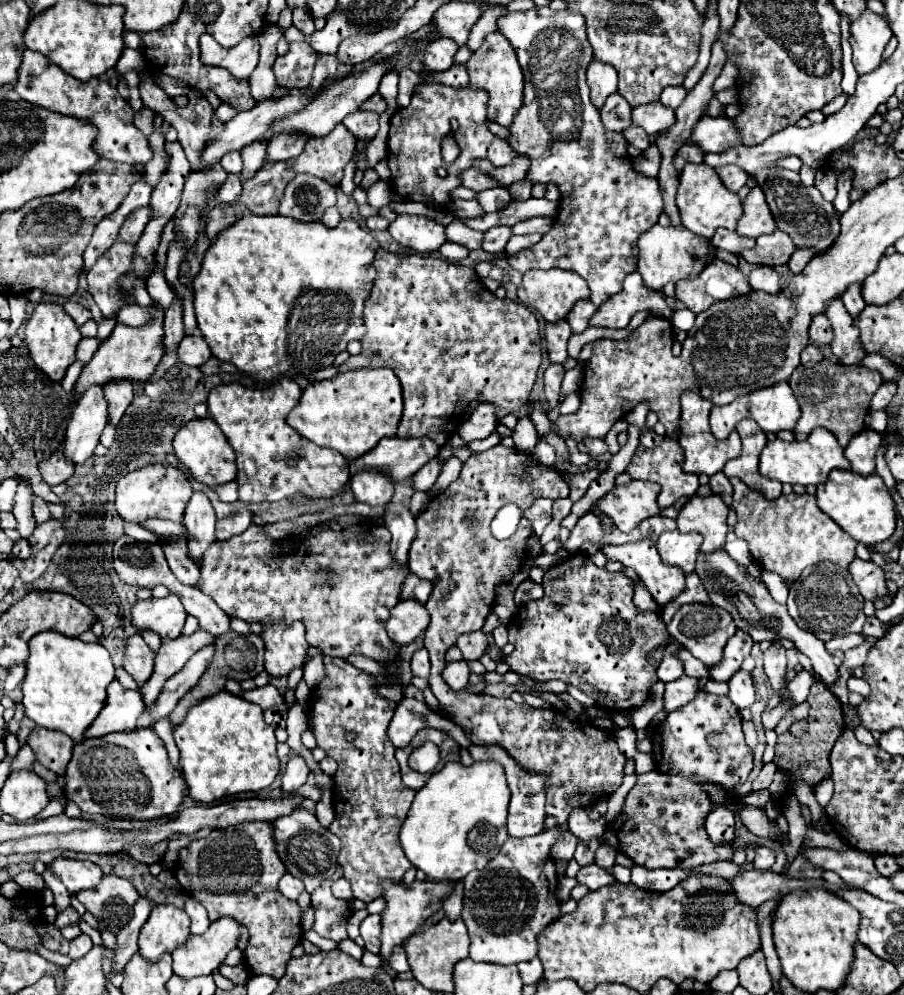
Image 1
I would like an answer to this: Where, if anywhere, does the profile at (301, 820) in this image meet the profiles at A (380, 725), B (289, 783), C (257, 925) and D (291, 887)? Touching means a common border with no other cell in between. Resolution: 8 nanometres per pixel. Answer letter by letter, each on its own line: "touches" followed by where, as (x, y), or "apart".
A: touches (339, 844)
B: apart
C: touches (276, 848)
D: touches (297, 877)

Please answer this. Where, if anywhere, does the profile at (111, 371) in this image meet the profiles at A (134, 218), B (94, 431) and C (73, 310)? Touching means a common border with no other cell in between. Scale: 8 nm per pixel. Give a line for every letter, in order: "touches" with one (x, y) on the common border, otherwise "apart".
A: apart
B: touches (86, 391)
C: apart

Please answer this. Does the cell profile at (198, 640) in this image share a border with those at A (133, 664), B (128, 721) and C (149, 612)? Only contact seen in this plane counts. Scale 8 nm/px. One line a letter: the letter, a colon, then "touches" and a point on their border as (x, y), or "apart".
A: touches (153, 669)
B: touches (142, 701)
C: touches (171, 637)

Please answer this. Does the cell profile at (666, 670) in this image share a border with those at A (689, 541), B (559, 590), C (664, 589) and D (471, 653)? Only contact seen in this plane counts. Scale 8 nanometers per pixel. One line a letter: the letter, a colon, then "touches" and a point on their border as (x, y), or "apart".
A: apart
B: touches (655, 674)
C: apart
D: apart

